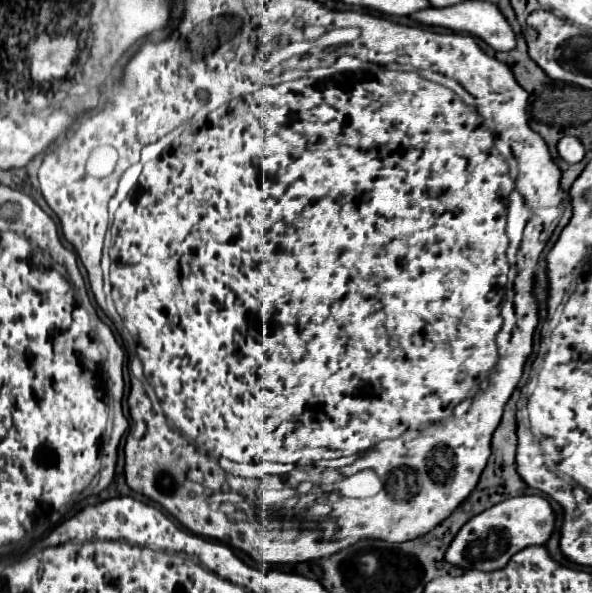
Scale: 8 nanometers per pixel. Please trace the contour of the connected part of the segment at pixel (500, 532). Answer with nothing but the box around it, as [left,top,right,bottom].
[445,495,555,571]

